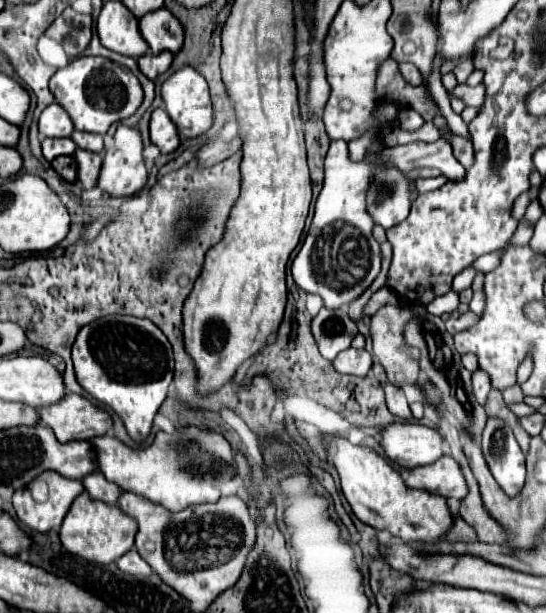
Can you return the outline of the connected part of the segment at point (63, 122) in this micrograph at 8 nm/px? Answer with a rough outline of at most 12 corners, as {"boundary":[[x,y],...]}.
{"boundary":[[59,104],[41,112],[39,134],[65,138],[73,122]]}

